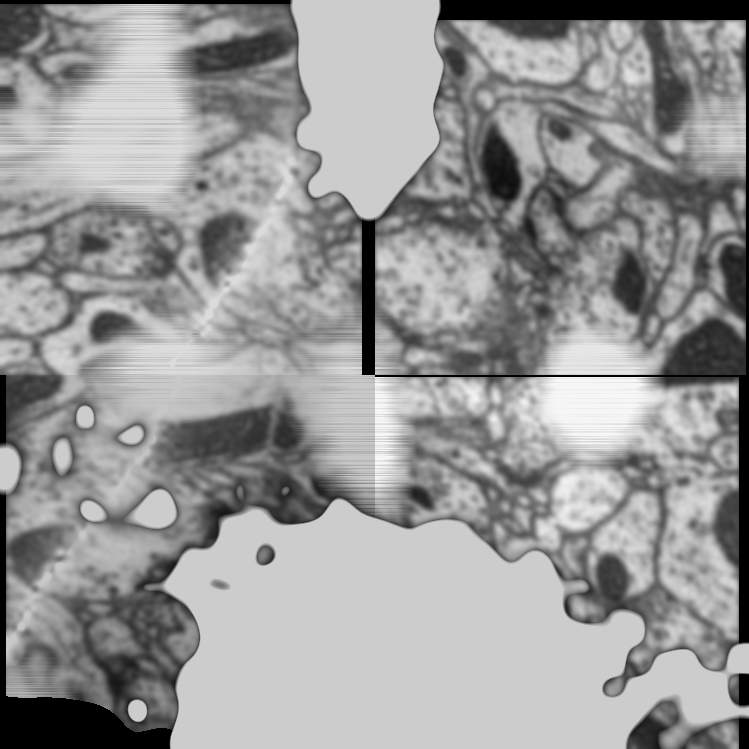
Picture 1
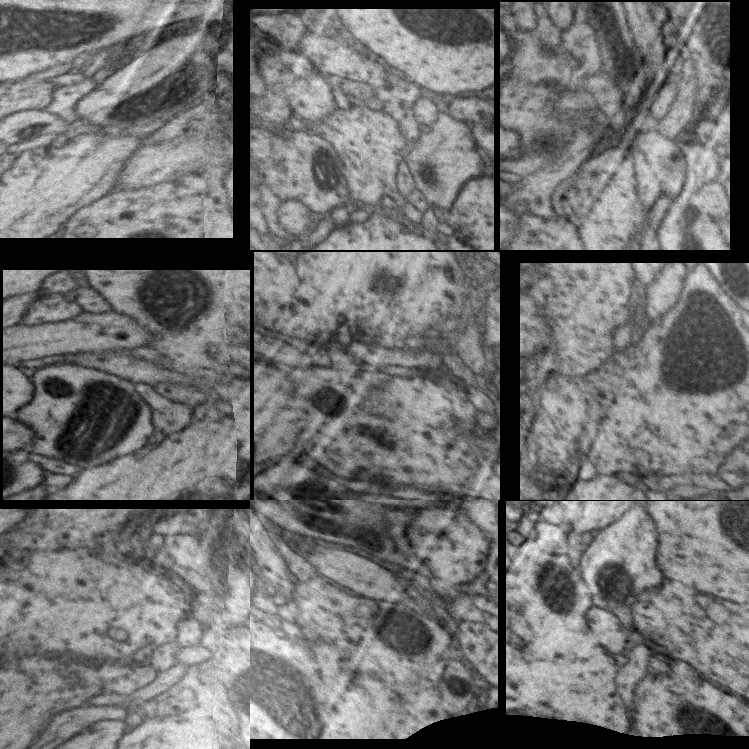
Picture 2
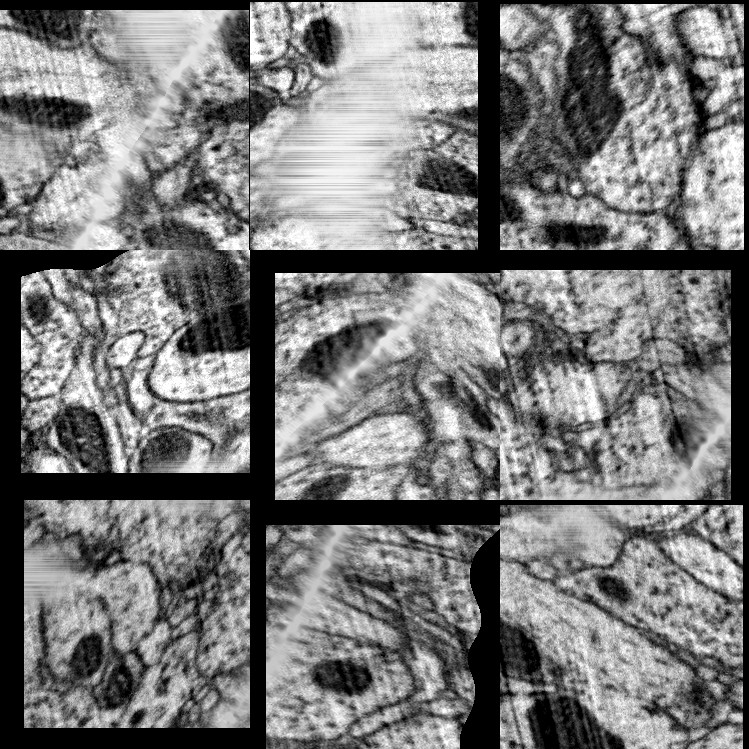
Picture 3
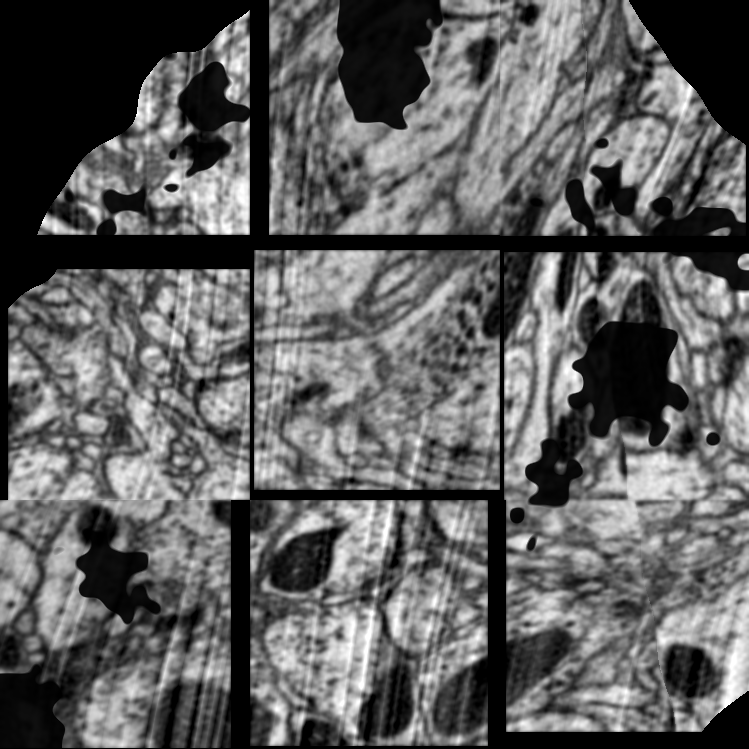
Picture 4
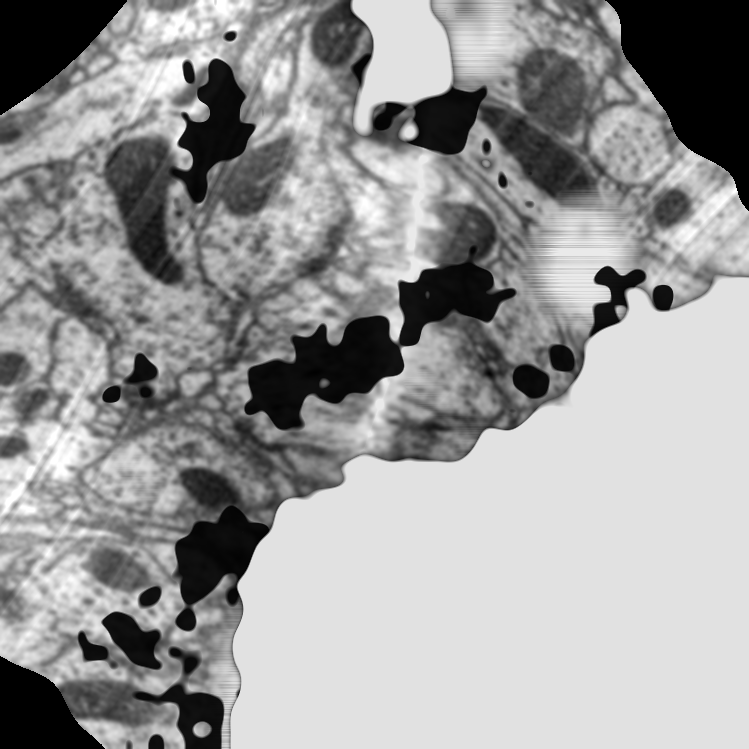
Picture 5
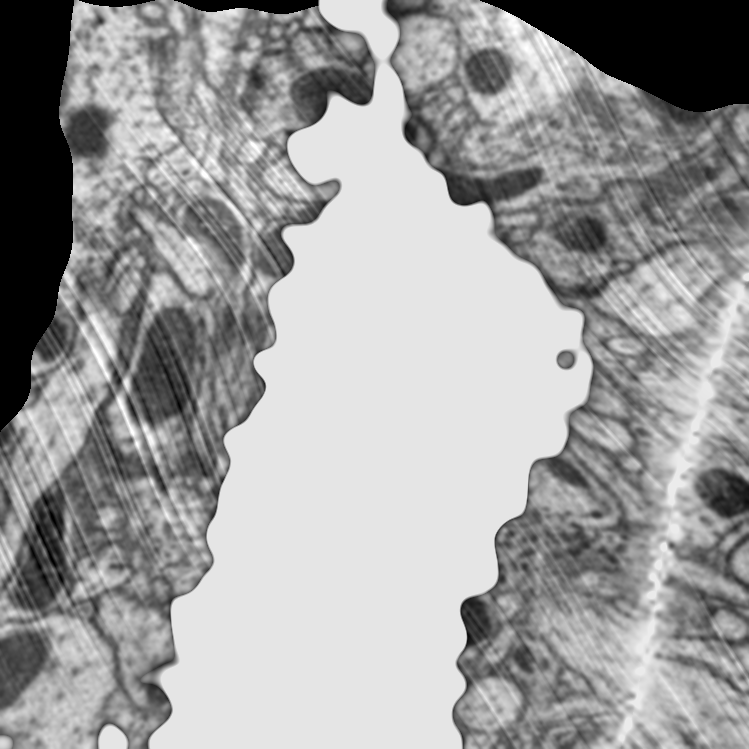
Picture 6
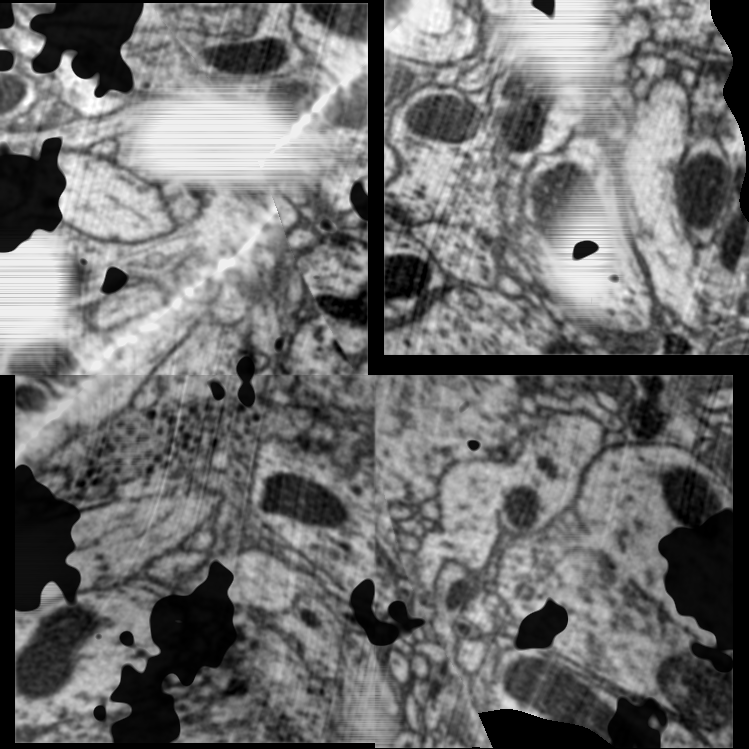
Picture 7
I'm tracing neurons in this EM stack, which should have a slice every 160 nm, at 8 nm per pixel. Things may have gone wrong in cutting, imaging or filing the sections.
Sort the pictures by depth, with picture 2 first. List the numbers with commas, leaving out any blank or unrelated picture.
2, 1, 5, 3, 6, 7, 4

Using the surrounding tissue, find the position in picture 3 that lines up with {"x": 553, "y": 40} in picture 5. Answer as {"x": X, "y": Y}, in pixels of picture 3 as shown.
{"x": 151, "y": 250}

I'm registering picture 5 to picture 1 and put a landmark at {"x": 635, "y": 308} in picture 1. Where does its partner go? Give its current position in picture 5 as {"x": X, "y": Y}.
{"x": 223, "y": 186}

